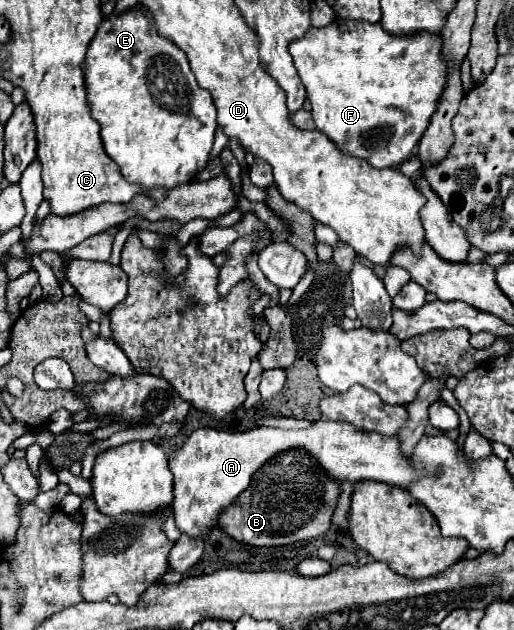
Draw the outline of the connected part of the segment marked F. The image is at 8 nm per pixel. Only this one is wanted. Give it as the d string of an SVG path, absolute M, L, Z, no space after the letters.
M335 18L331 22L331 26L323 26L323 28L309 28L307 34L303 34L303 38L297 38L295 42L291 42L289 46L289 52L295 60L295 68L307 88L307 98L313 106L311 114L313 114L313 120L315 120L315 126L319 132L323 132L339 150L343 150L343 154L351 154L355 158L365 158L365 162L369 162L371 166L375 168L397 168L401 166L405 160L409 160L413 156L413 150L415 146L419 144L425 128L429 126L429 120L431 120L431 114L437 110L437 104L439 104L439 96L443 92L443 86L445 86L445 76L447 76L447 62L443 60L441 56L441 38L435 36L435 34L427 34L427 32L421 32L421 34L413 34L413 36L393 36L393 34L387 34L381 24L371 24L371 22L359 22L359 20L339 20Z

